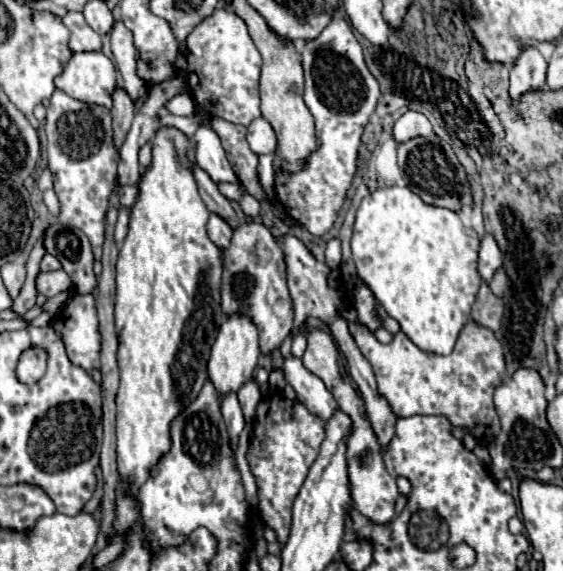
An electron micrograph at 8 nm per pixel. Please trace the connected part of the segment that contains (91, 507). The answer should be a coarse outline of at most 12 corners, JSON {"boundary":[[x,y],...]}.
{"boundary":[[97,469],[97,489],[91,501],[83,507],[87,513],[95,513],[103,497],[103,479]]}

